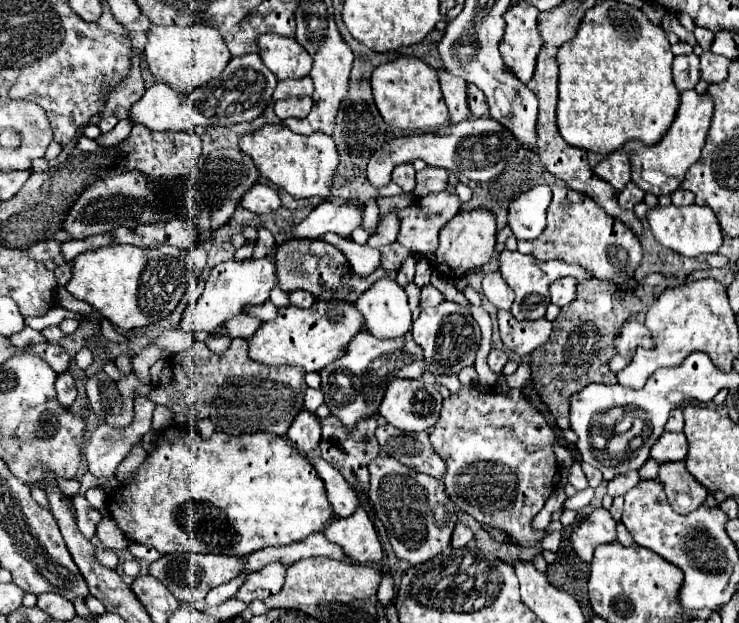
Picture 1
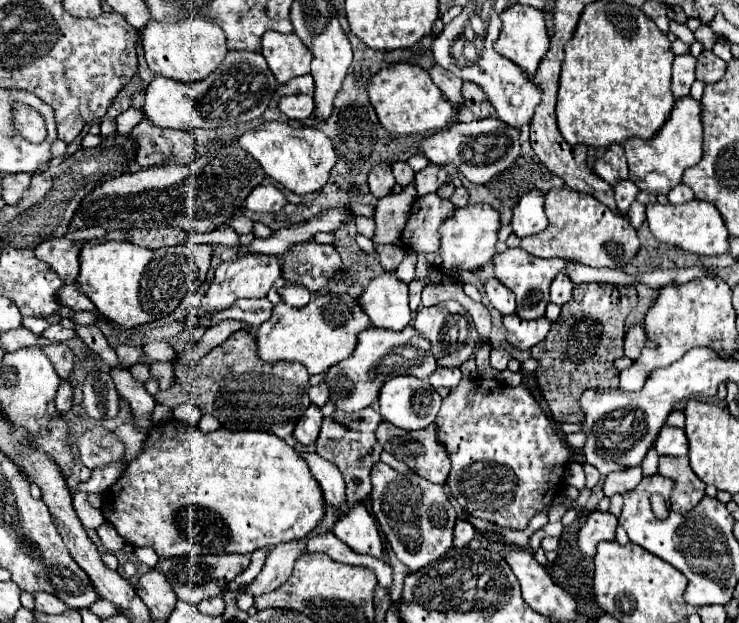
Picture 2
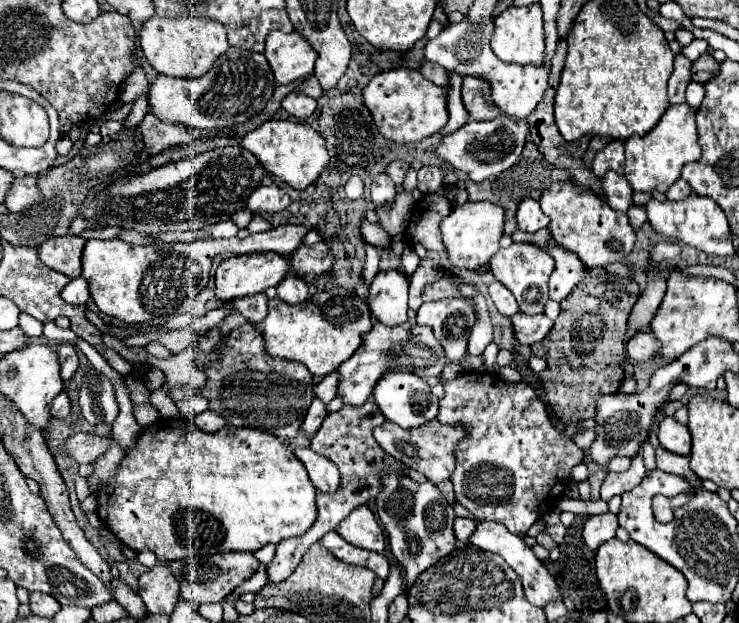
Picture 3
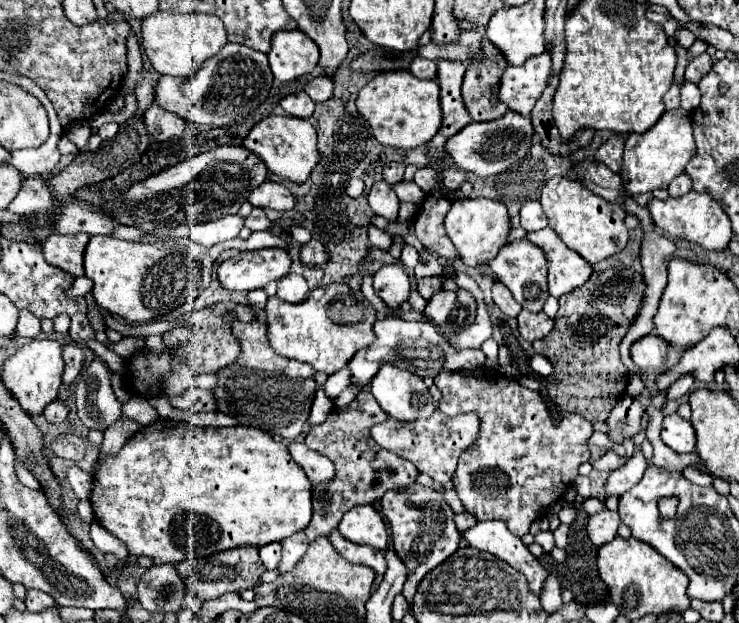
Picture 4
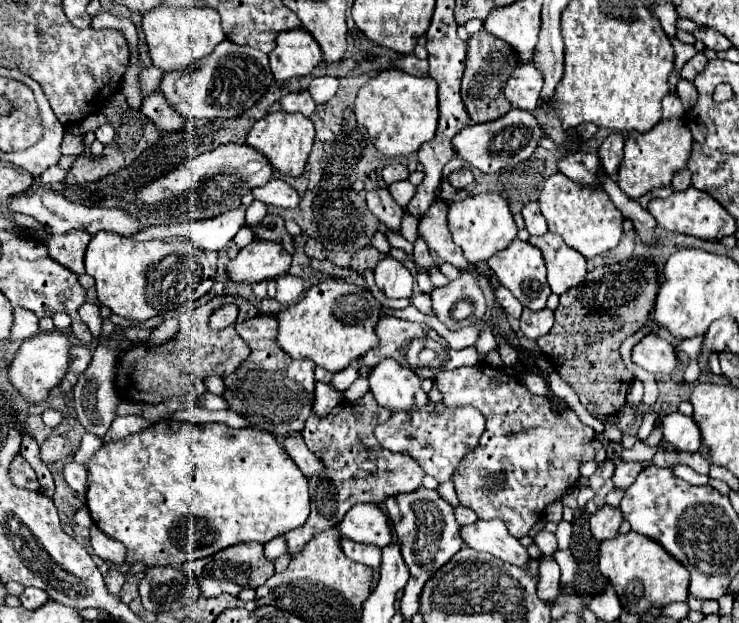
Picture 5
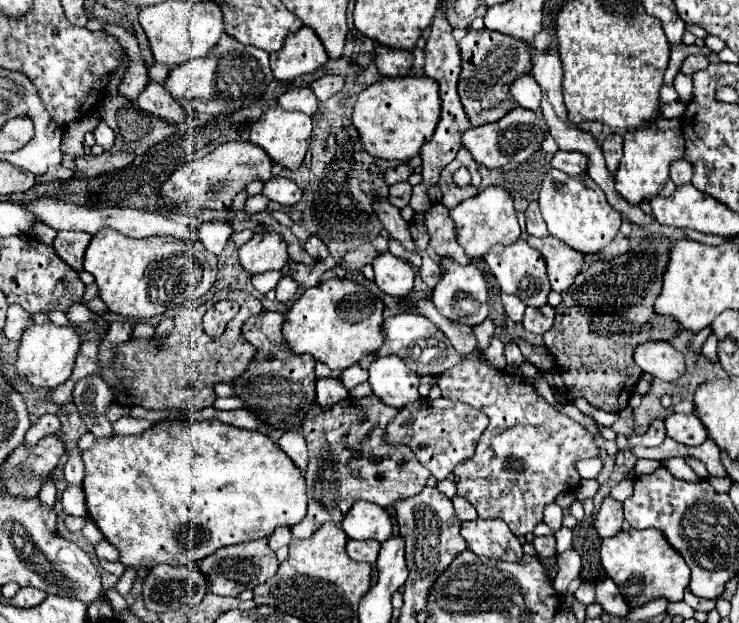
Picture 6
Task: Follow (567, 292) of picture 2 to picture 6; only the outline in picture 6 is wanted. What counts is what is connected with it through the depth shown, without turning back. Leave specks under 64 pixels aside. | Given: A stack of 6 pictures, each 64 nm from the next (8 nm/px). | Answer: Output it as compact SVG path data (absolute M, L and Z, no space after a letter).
M554 236L546 238L528 238L528 244L542 252L546 266L548 266L548 280L554 292L564 292L572 286L574 278L582 272L584 254L568 248L562 240Z

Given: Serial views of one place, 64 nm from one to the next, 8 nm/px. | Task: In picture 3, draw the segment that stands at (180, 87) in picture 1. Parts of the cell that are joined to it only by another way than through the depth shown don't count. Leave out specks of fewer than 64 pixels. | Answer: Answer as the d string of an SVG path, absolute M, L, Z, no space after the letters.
M152 16L140 30L140 46L148 64L158 72L174 78L200 78L204 76L216 58L220 58L230 46L226 40L226 28L208 18L158 18Z

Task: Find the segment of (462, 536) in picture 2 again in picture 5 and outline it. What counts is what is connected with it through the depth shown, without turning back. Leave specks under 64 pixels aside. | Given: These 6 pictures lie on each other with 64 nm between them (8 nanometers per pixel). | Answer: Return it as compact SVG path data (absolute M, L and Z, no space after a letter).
M458 506L458 508L454 510L454 514L456 514L456 522L458 522L460 526L466 526L466 524L472 524L472 522L478 520L476 514L474 514L470 508L464 508L464 506Z

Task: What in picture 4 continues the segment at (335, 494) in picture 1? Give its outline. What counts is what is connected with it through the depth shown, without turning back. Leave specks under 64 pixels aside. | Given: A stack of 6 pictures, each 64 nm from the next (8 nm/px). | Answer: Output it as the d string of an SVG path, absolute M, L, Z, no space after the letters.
M292 444L290 446L290 454L302 466L302 470L306 472L306 476L312 482L328 484L328 482L334 480L334 476L336 476L334 464L326 456L306 448L306 444Z

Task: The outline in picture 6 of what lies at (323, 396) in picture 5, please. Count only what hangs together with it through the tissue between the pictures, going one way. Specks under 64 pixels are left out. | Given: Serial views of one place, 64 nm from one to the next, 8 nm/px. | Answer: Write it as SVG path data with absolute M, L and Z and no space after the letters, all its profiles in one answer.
M320 378L316 382L316 404L320 408L330 408L346 398L348 390L342 386L340 378Z

